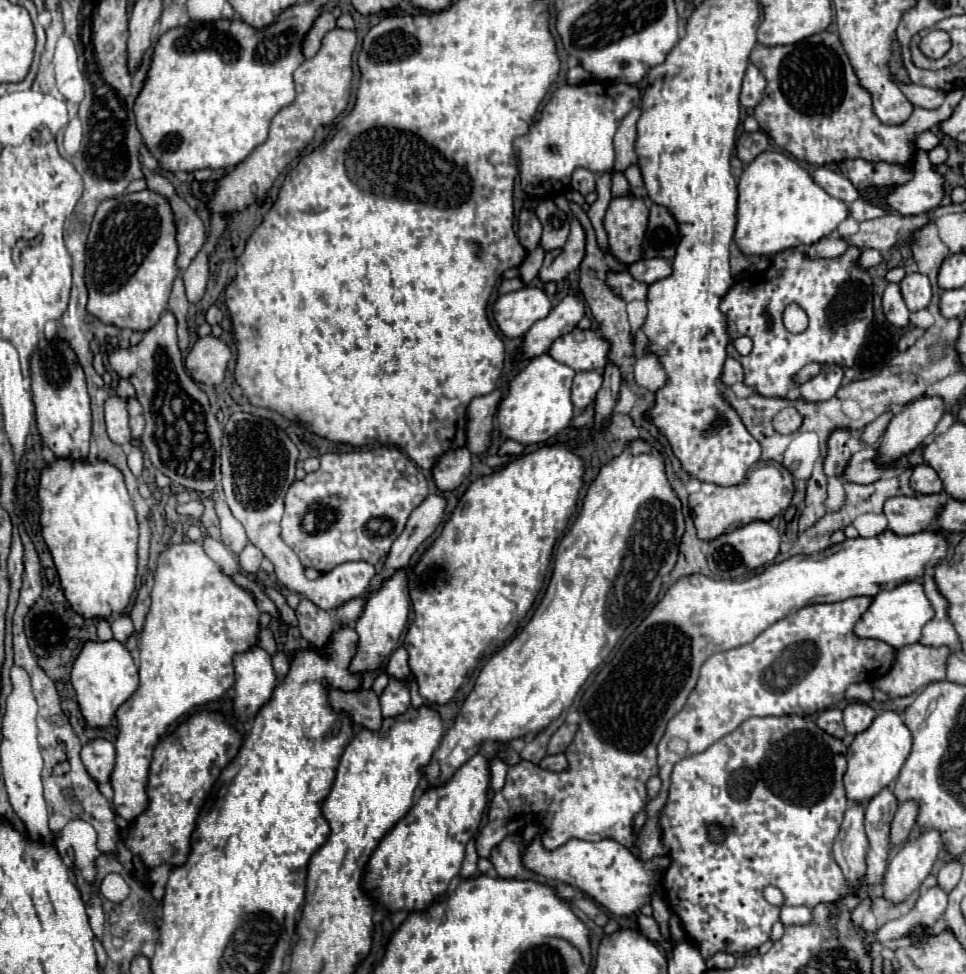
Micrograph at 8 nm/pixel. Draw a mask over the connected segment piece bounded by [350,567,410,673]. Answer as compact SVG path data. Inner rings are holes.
M406 567L398 569L388 579L384 579L378 589L372 589L368 593L366 605L354 623L354 629L360 635L360 643L358 643L358 653L356 653L354 661L350 663L350 671L354 671L354 673L374 671L380 667L382 659L388 657L392 653L392 649L396 649L400 635L408 623L408 615L410 615L410 597L408 597L408 583L406 583L408 573L410 573L410 569L406 569Z

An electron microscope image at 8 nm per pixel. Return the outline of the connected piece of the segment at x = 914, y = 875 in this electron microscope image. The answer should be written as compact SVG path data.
M934 829L904 843L888 865L884 877L884 897L892 903L900 903L918 889L934 869L942 847L944 839Z

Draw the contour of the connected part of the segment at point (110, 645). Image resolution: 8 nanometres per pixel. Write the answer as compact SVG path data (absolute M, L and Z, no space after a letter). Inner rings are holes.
M114 639L106 641L106 643L88 641L84 645L82 653L78 655L78 659L74 661L70 681L76 691L78 705L80 705L80 711L82 711L86 725L92 729L96 729L96 727L106 729L116 721L118 707L122 703L126 703L130 699L130 695L136 691L138 669L126 649L126 645L122 645Z

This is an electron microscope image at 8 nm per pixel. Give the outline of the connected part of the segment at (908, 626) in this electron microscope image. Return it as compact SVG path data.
M912 581L912 583L904 583L892 591L882 591L872 599L870 609L864 613L864 617L858 621L856 625L856 635L860 637L872 637L872 639L880 639L896 649L916 643L922 635L924 625L934 617L934 607L930 605L922 583Z

